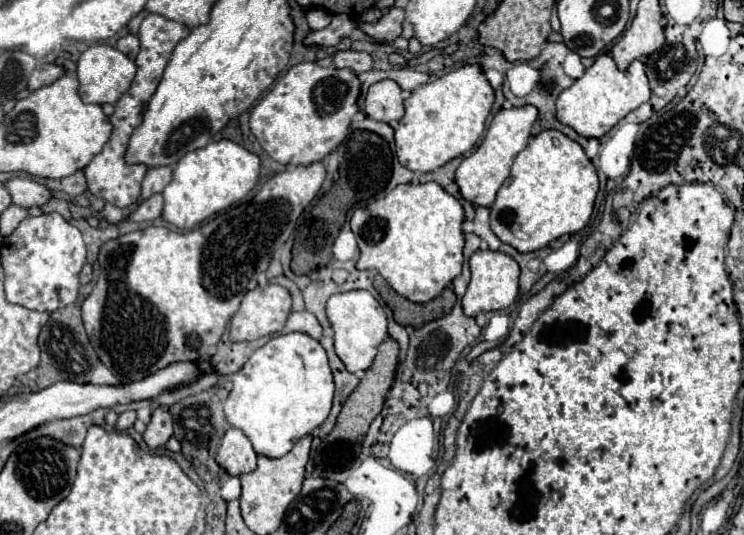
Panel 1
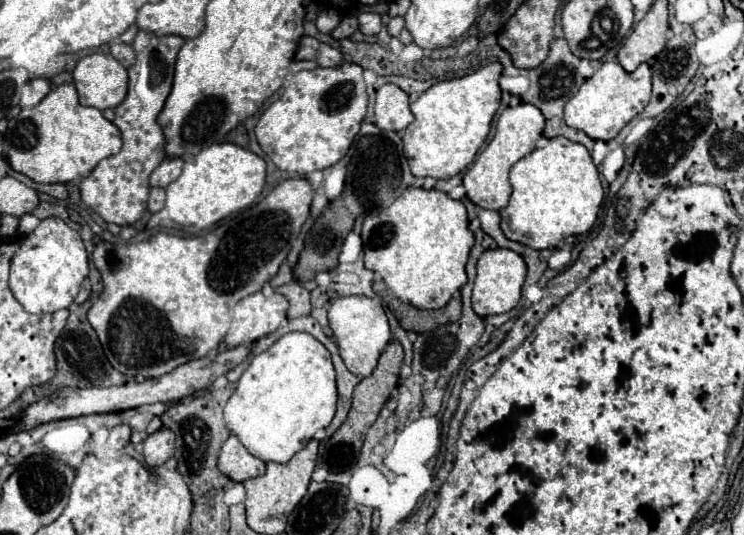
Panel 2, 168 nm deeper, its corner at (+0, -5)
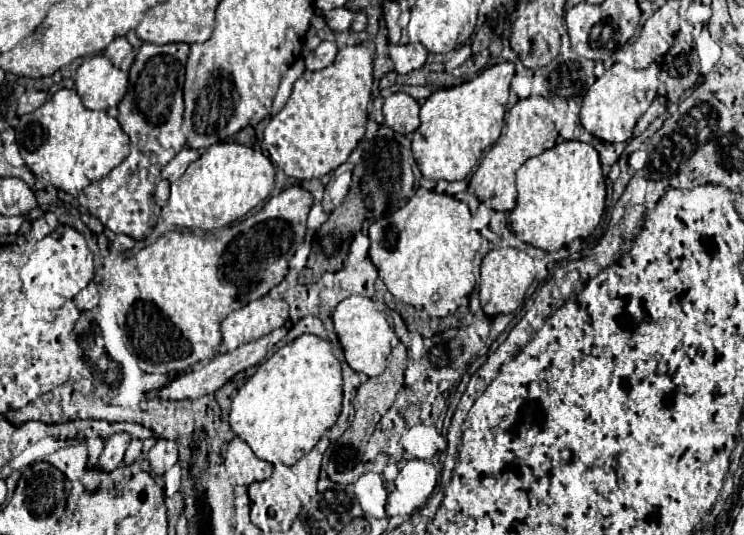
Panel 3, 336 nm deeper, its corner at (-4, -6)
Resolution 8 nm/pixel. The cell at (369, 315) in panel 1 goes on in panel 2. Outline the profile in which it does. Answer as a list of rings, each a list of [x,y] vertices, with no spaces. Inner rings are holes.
[[[360,295],[338,297],[328,309],[328,321],[334,331],[334,341],[340,349],[340,357],[348,367],[348,371],[360,375],[360,379],[368,377],[374,371],[382,349],[390,341],[390,327],[384,307],[370,297],[360,297]]]

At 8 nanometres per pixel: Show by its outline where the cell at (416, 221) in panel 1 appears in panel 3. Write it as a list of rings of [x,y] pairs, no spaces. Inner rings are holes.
[[[418,188],[416,196],[400,210],[396,210],[392,216],[386,216],[370,226],[370,260],[378,270],[378,276],[384,280],[388,292],[412,306],[420,306],[422,310],[428,312],[431,318],[443,318],[456,312],[472,292],[476,284],[476,274],[474,274],[474,254],[478,252],[482,244],[482,236],[470,226],[470,210],[464,202],[454,200],[448,194],[438,194],[434,190],[424,190]]]

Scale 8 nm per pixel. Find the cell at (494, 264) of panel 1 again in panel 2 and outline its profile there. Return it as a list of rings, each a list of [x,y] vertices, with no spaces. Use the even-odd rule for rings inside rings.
[[[488,249],[480,255],[476,265],[476,281],[472,289],[472,309],[480,317],[498,315],[514,309],[520,301],[520,289],[526,277],[526,263],[524,259],[508,249]]]

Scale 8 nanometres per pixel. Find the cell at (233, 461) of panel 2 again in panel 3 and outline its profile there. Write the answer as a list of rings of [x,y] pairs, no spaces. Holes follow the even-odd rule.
[[[234,438],[228,444],[226,456],[224,456],[224,468],[226,468],[226,474],[238,486],[250,486],[254,482],[260,482],[272,476],[272,464],[258,460],[250,450],[250,446],[240,438]]]

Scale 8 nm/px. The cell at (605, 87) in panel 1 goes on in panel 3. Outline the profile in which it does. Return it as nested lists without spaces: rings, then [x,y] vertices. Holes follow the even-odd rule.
[[[620,62],[608,68],[604,76],[596,78],[596,82],[588,88],[584,96],[582,112],[580,112],[584,130],[588,130],[590,134],[594,134],[604,142],[628,142],[632,138],[638,118],[648,110],[650,102],[657,96],[659,73],[660,66],[656,63],[642,70],[628,68]]]

